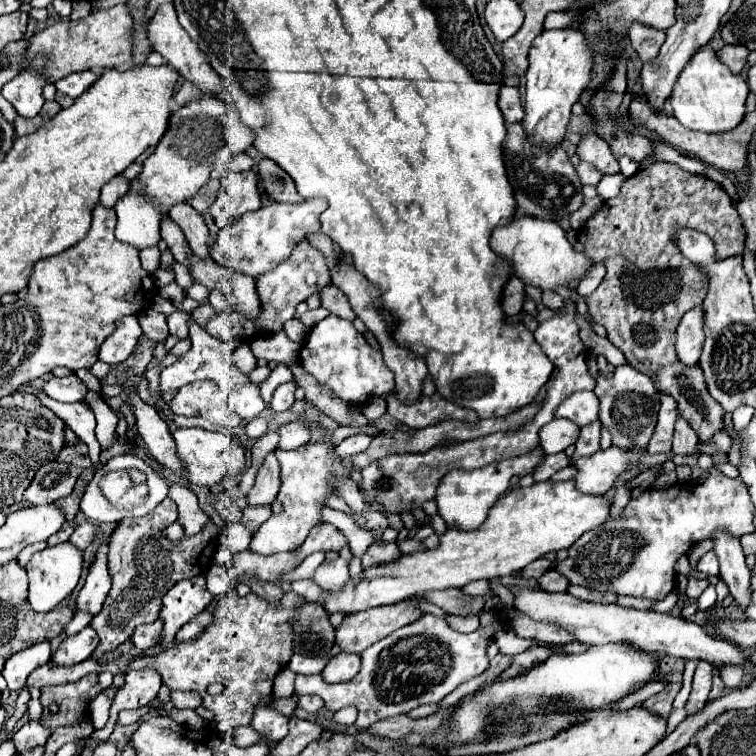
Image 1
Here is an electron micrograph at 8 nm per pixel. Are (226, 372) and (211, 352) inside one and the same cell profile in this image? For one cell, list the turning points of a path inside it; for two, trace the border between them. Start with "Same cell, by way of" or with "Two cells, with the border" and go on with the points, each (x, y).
Same cell, by way of (216, 364)

